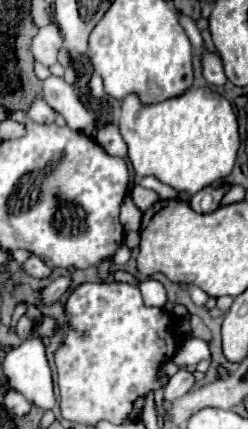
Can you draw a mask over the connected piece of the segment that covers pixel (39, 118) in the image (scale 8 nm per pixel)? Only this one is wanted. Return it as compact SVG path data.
M34 100L30 110L28 110L28 118L34 120L34 122L54 122L56 120L56 112L44 102L44 100Z

